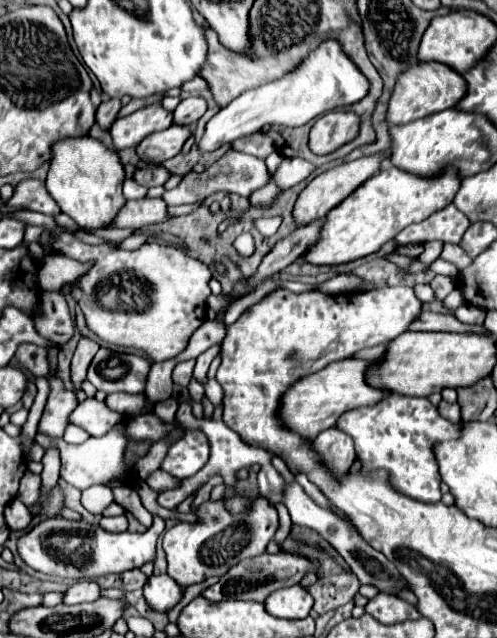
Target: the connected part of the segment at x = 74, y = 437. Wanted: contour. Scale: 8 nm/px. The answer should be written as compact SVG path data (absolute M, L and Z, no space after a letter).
M71 424L65 428L65 434L63 434L63 440L65 442L79 444L79 442L85 442L85 438L89 438L89 436L85 436L85 432L81 432L81 428L75 428Z

